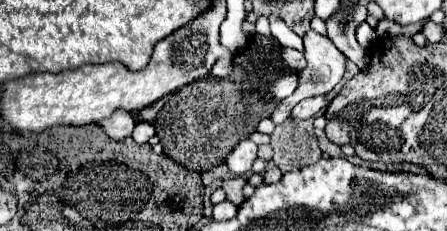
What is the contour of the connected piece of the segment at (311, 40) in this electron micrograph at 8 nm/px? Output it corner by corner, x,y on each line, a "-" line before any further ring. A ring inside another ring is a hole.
310,30
310,32
304,36
304,56
306,56
308,66
306,66
302,72
298,72
298,86
296,86
294,94
288,96
288,98
284,98
284,100
274,108
274,112
272,112
272,116
270,116
270,118
274,120
274,124
282,124
286,118
290,118
292,108
294,108
300,100
312,98
312,96
320,96
320,94
328,94
328,92
342,80
342,76
344,76
344,62
346,62
344,54
340,54
340,50
338,50
326,36
320,36
320,34
316,34
314,30

